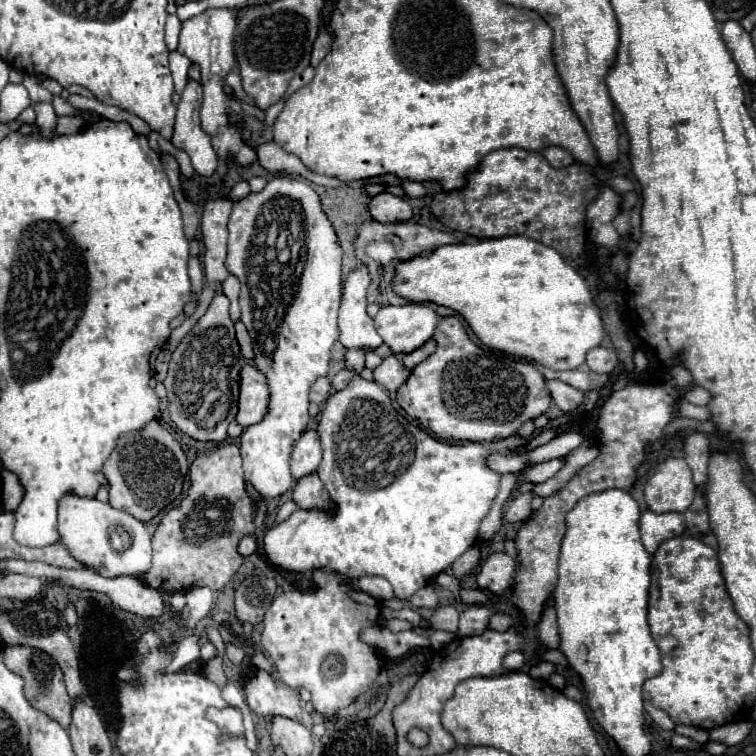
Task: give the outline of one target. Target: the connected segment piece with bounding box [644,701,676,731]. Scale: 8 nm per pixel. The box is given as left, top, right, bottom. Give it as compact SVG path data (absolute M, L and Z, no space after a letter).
M644 703L644 709L646 709L646 713L652 717L652 721L658 725L658 727L662 727L662 729L668 729L668 731L672 731L676 725L674 725L674 721L668 717L668 713L664 713L662 709L656 709L652 703Z

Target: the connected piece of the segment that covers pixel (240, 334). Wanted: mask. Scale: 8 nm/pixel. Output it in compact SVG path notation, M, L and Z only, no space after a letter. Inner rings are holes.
M242 321L236 323L236 339L240 343L240 355L246 361L250 361L252 359L252 341L250 341L250 335L248 335L248 331L246 331L246 327L244 327Z

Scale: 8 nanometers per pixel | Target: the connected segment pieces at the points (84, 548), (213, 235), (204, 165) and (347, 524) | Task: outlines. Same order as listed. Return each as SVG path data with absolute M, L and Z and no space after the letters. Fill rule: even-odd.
M66 495L58 509L58 531L72 557L100 577L140 579L140 575L152 565L150 533L144 523L140 523L126 511L118 511L108 503L100 503L98 499Z
M247 181L236 183L230 190L230 195L226 199L207 199L204 203L204 213L202 213L202 243L204 243L204 273L206 273L206 283L204 289L200 293L200 303L196 307L196 311L180 325L172 331L170 339L168 339L168 349L174 351L174 347L188 335L188 331L196 325L196 321L204 315L206 307L210 305L210 301L214 299L218 287L222 285L222 281L228 277L228 271L224 267L224 259L226 259L226 241L228 241L228 229L226 229L226 221L229 221L230 213L232 212L232 205L234 201L238 201L240 197L245 197L250 193L250 187Z
M188 81L176 111L172 145L190 155L198 175L210 177L218 167L218 157L212 149L210 137L200 127L200 105L202 105L202 85L198 81Z
M360 265L354 273L350 273L346 277L346 283L344 283L344 295L342 295L342 305L340 305L340 313L338 313L338 331L340 331L340 341L342 345L346 345L346 367L352 367L356 369L356 375L354 379L348 383L348 387L344 391L338 391L334 393L328 401L326 401L326 407L322 409L322 417L320 417L320 425L318 425L318 435L320 435L320 441L322 441L322 451L324 451L324 459L318 467L318 477L324 481L328 493L332 495L332 499L338 503L338 511L336 515L328 515L328 513L322 513L322 511L304 511L304 509L298 509L294 511L284 523L280 525L274 525L272 529L266 531L264 535L264 553L266 557L270 559L272 565L280 567L280 569L286 569L286 571L298 571L298 573L304 573L304 571L312 571L316 567L328 567L332 571L340 571L342 575L346 577L362 577L362 575L380 575L384 579L390 581L392 589L394 589L394 595L398 599L410 599L418 589L426 587L436 575L440 575L442 571L446 571L466 549L470 549L476 539L478 539L478 529L480 529L480 521L488 515L490 511L490 505L494 501L494 497L498 495L498 485L500 485L500 475L490 471L486 465L484 465L484 459L486 455L490 453L482 443L446 443L446 441L436 441L434 437L430 437L428 433L424 433L420 427L408 423L408 419L404 419L394 407L392 407L392 401L388 397L388 393L384 391L382 385L378 383L370 383L370 381L364 381L358 371L364 367L364 355L368 351L372 351L374 347L378 347L382 343L380 335L376 333L374 329L374 323L372 319L366 315L366 289L370 285L370 279L368 279L368 269L364 265Z

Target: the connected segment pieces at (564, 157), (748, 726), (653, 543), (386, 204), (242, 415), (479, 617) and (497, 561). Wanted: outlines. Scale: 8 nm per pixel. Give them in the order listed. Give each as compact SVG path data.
M556 145L546 147L546 149L542 151L542 155L544 155L544 157L548 159L548 163L550 163L552 167L556 167L556 169L560 169L560 167L568 167L568 165L574 163L574 157L572 157L566 149L556 147Z
M738 721L738 723L728 723L724 727L714 727L710 731L710 739L712 741L722 741L726 745L736 745L740 741L744 741L750 731L752 731L754 723L752 721Z
M644 511L640 517L640 535L646 551L650 555L656 553L658 545L666 539L678 537L684 531L684 521L680 513L654 513Z
M380 193L380 195L372 197L368 209L370 209L370 215L378 223L402 223L402 221L412 219L410 203L402 197L390 195L390 193Z
M244 363L240 369L240 397L238 397L238 415L236 423L242 427L258 423L266 413L268 403L268 385L260 371L254 365Z
M470 605L460 613L460 637L478 635L488 627L490 609L484 605Z
M492 553L482 565L480 573L476 575L480 589L494 591L494 595L500 595L512 585L516 563L506 553Z

